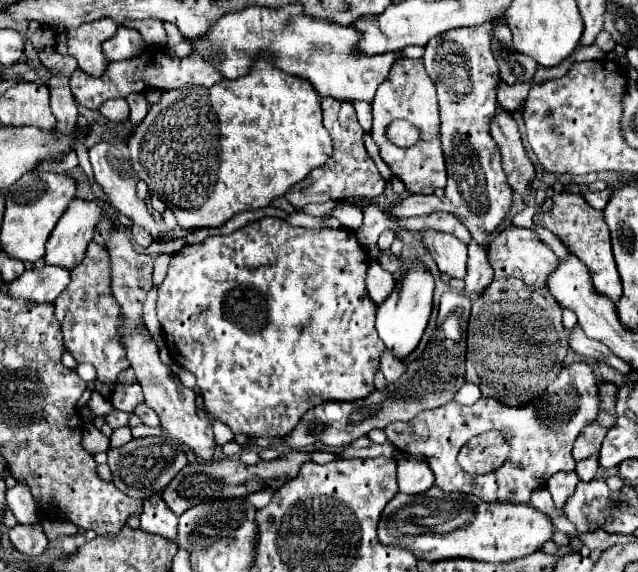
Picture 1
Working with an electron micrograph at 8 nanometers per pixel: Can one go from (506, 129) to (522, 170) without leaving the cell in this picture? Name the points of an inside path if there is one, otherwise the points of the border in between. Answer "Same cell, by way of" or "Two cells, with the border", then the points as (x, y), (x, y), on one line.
Same cell, by way of (514, 150)

